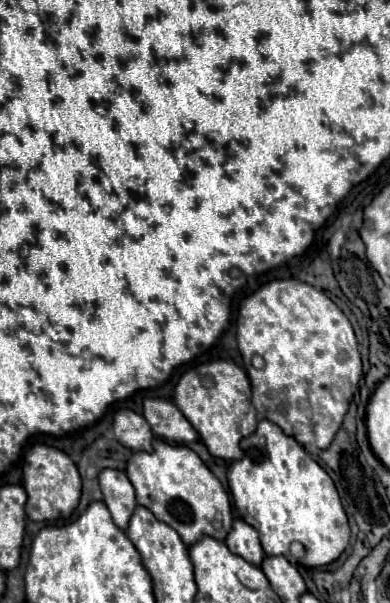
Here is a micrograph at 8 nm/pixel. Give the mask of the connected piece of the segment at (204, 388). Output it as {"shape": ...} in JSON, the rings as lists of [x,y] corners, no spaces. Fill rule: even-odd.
{"shape":[[[229,360],[193,366],[181,376],[179,384],[175,386],[173,402],[199,432],[211,456],[223,458],[227,462],[239,460],[239,456],[243,456],[239,444],[257,428],[255,408],[251,406],[251,384],[243,368]]]}

